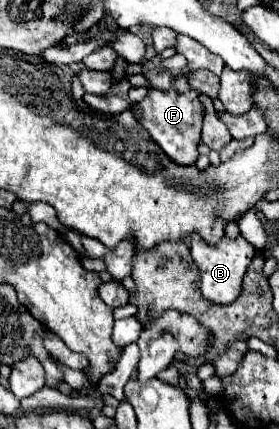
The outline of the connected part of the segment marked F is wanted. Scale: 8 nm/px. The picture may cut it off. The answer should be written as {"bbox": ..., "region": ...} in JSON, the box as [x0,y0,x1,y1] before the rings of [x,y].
{"bbox":[136,76,204,164],"region":[[[178,76],[174,86],[168,92],[150,88],[148,96],[136,104],[142,110],[140,124],[150,132],[154,142],[168,154],[176,164],[194,164],[198,158],[198,134],[202,130],[204,110],[198,100],[198,92],[192,90],[184,76]]]}

